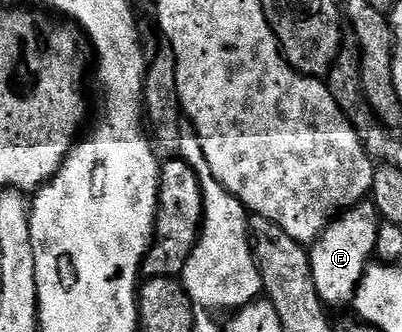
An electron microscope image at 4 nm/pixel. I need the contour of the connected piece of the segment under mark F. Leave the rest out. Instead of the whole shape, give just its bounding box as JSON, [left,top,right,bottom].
[309,200,379,307]

